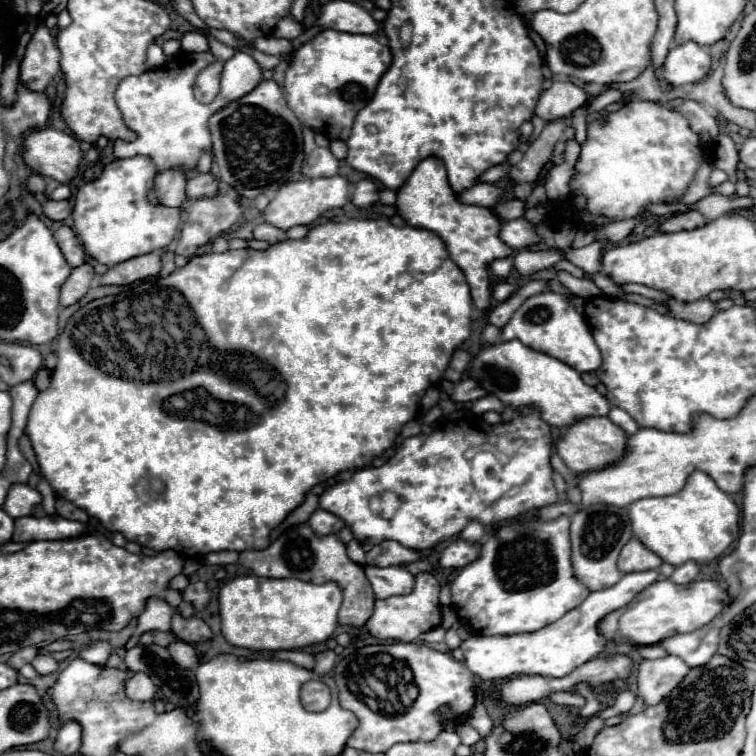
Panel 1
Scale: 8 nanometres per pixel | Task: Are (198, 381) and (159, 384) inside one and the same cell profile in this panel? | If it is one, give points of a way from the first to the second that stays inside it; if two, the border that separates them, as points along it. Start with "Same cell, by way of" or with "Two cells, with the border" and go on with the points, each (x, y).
Same cell, by way of (179, 388)

